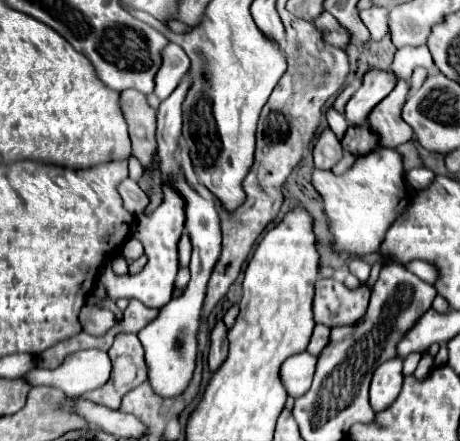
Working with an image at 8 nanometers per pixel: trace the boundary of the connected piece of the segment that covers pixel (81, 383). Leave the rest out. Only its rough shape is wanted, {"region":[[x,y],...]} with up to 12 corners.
{"region":[[100,349],[76,351],[56,369],[32,369],[26,381],[80,397],[110,379]]}

